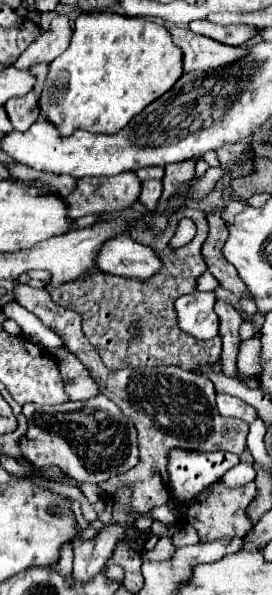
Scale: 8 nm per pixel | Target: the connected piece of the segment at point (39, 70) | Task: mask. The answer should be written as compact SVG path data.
M41 63L31 67L31 72L36 76L36 84L34 86L35 93L37 96L41 94L42 88L45 82L45 78L48 74L48 66Z

